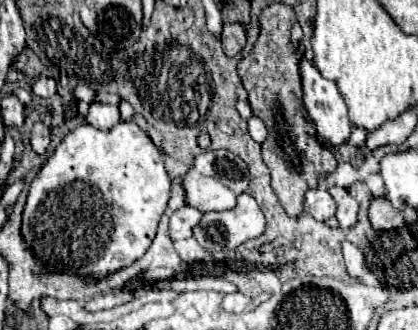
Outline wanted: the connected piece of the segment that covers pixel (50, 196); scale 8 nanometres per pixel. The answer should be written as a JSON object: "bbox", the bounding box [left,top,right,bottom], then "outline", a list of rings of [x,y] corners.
{"bbox":[22,120,172,278],"outline":[[[120,120],[110,130],[98,130],[88,124],[78,126],[62,140],[32,180],[22,216],[22,234],[32,244],[34,254],[54,270],[70,270],[80,276],[92,274],[102,278],[114,270],[130,266],[148,250],[166,210],[170,184],[172,180],[166,172],[160,148],[136,122]]]}

